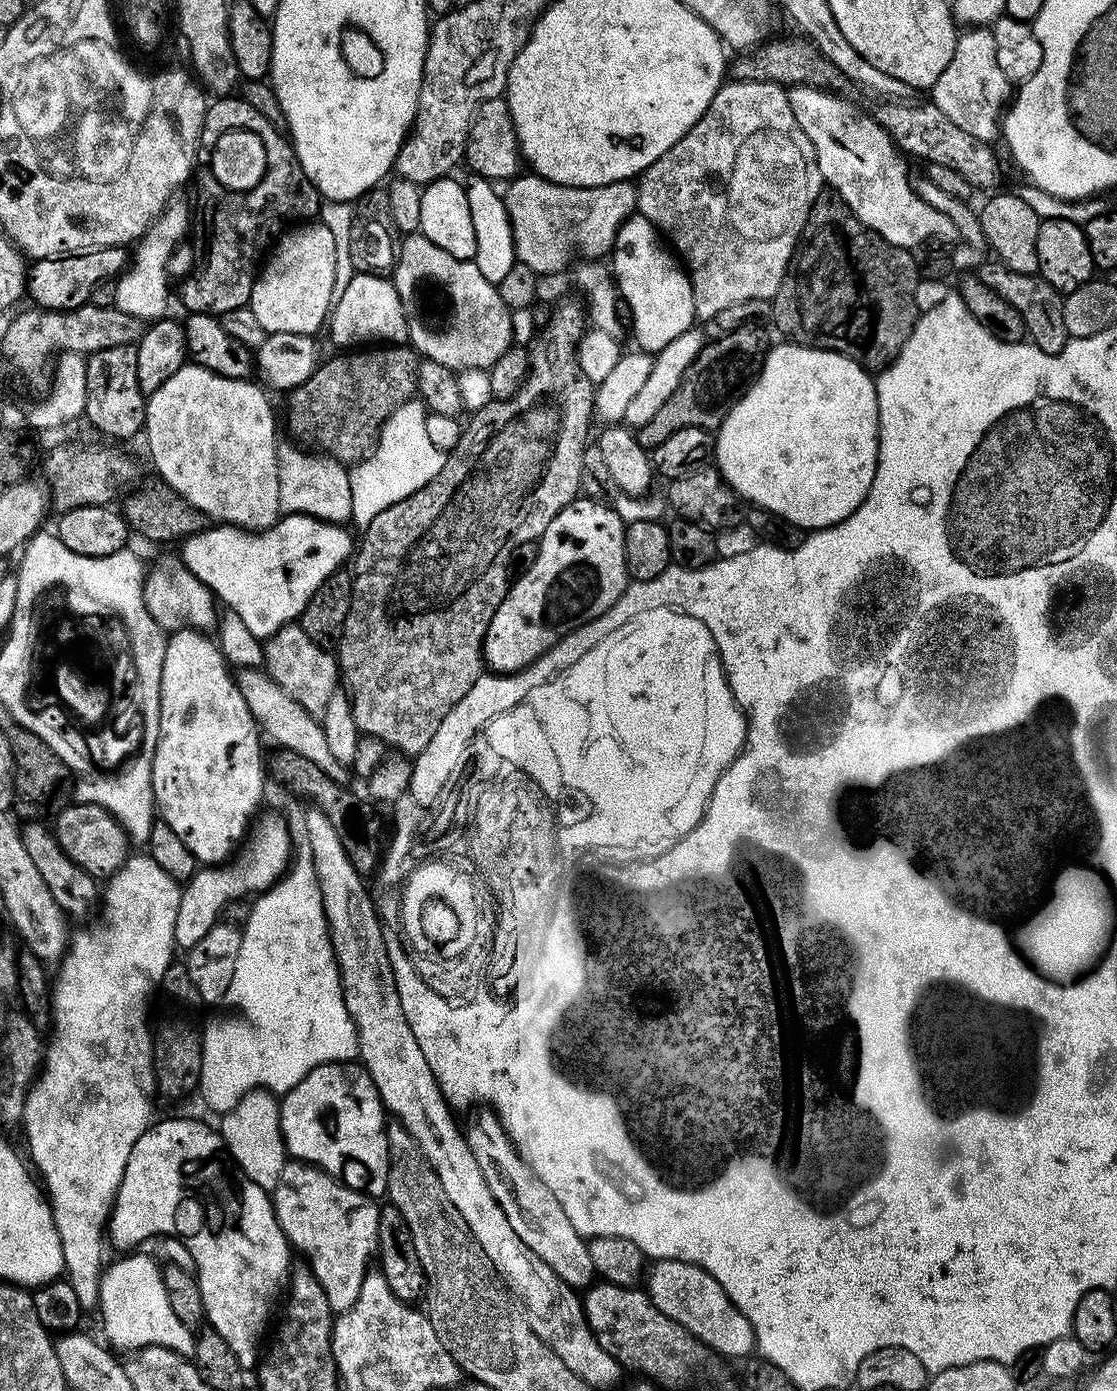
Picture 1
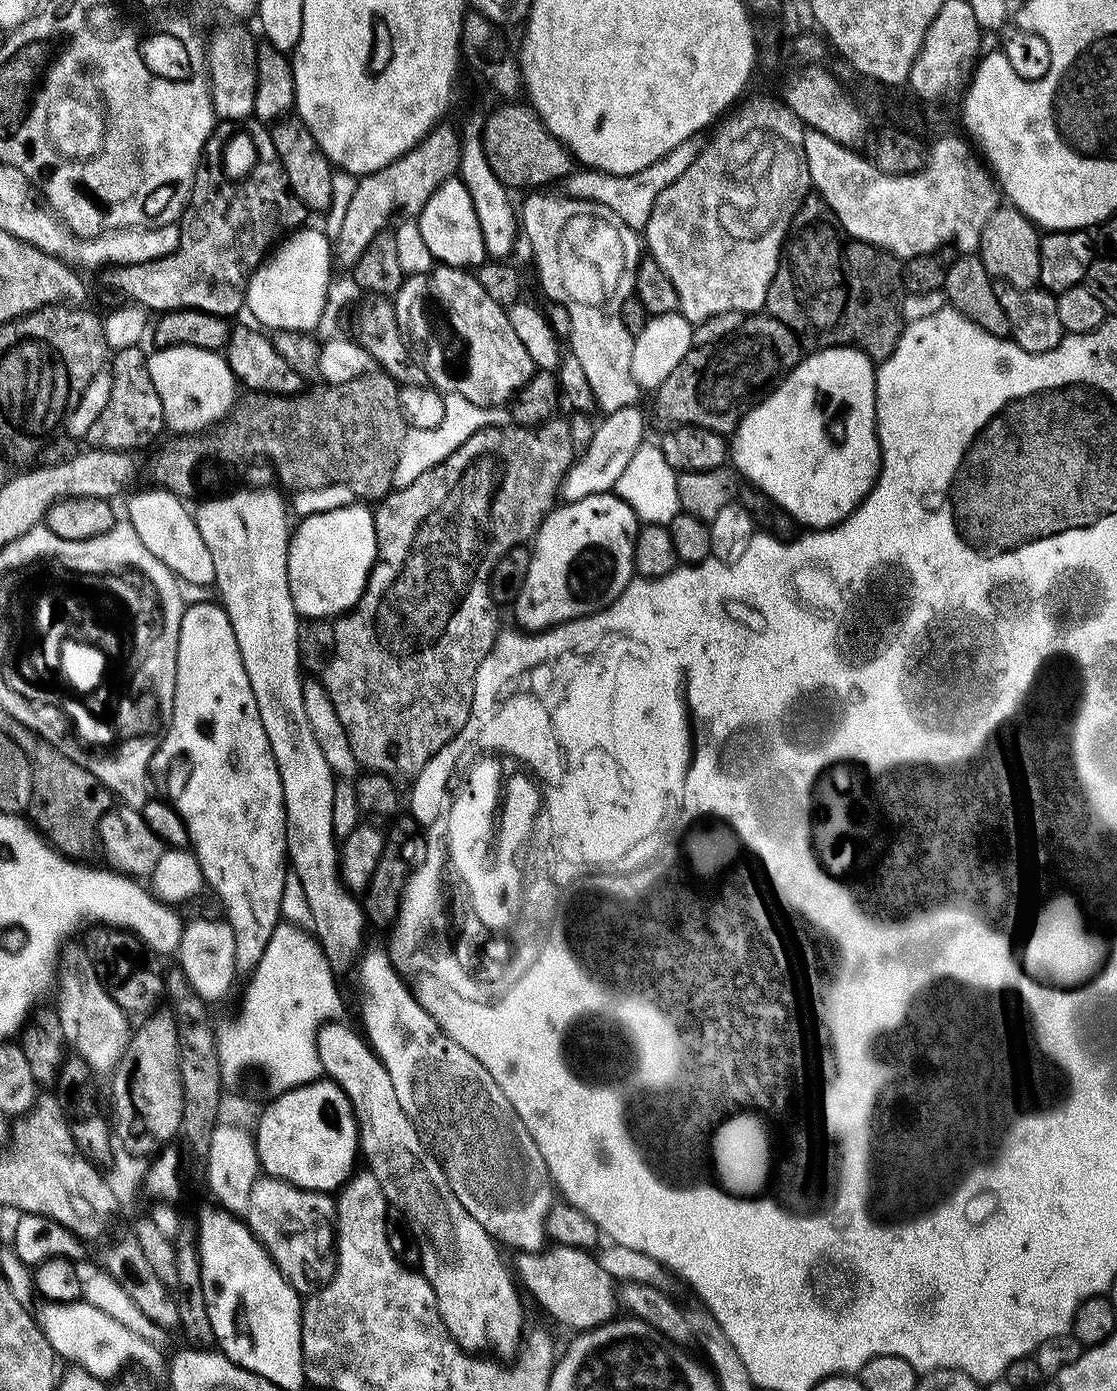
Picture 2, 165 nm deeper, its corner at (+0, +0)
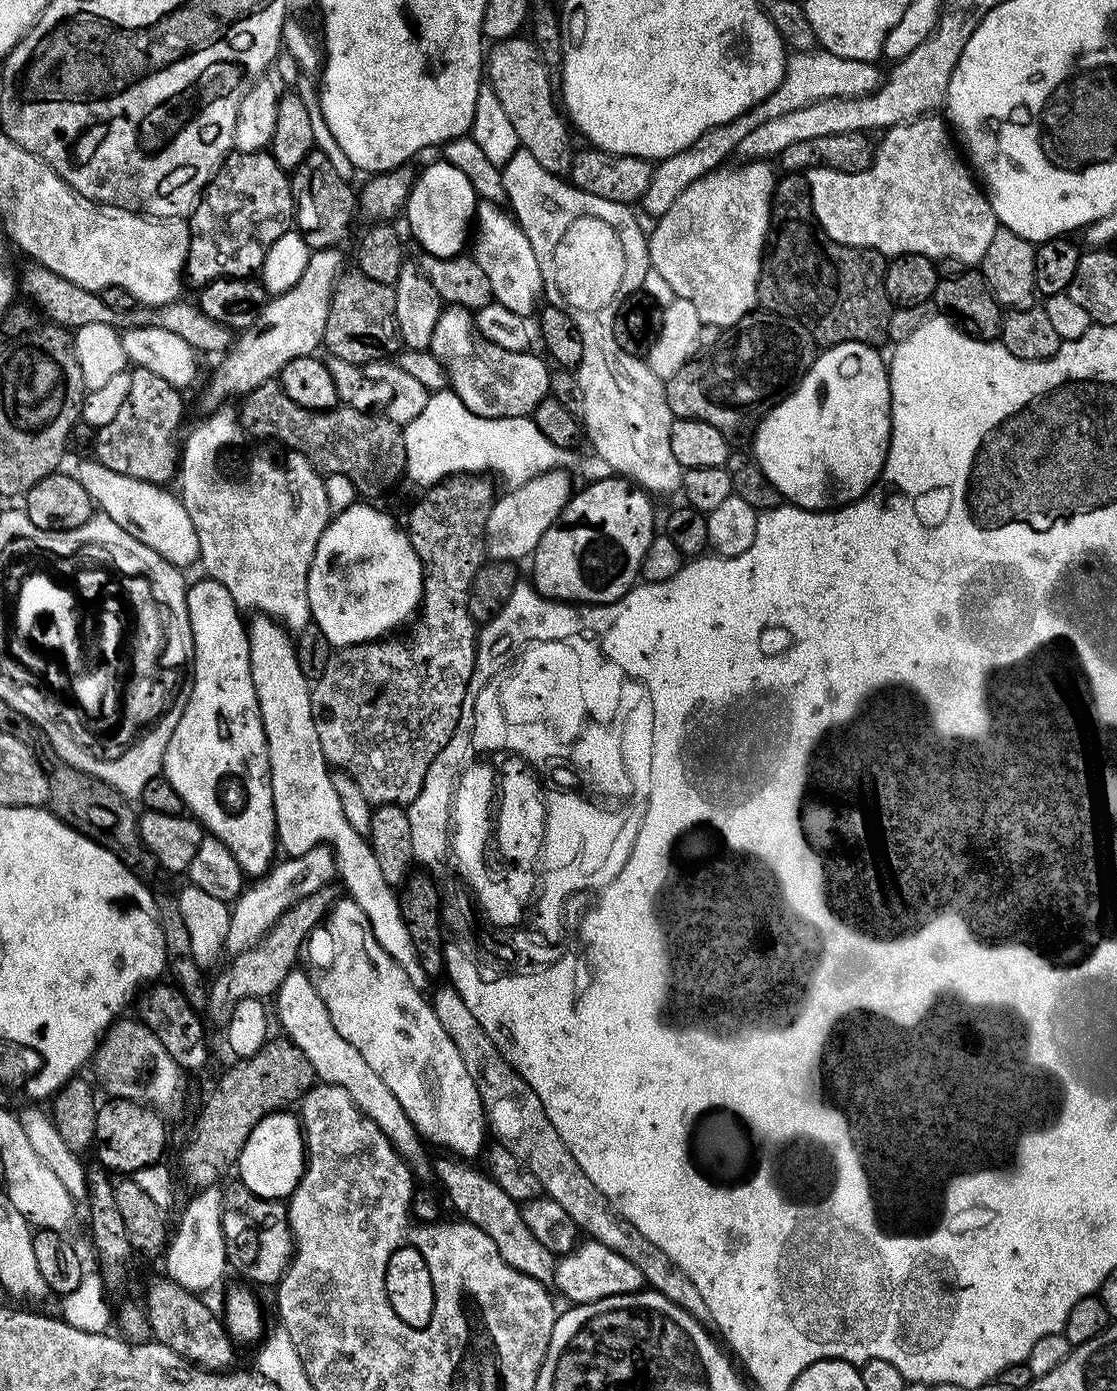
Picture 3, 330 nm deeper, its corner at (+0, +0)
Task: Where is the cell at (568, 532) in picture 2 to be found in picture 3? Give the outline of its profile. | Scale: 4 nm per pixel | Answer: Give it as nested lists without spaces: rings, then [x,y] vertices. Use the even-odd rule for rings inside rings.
[[[609,474],[604,480],[594,480],[585,483],[583,486],[585,488],[581,492],[579,489],[568,500],[568,505],[560,512],[560,519],[550,526],[550,530],[546,530],[546,534],[542,534],[542,538],[538,542],[535,552],[530,557],[530,563],[532,563],[530,583],[541,596],[547,596],[549,600],[571,602],[576,606],[585,606],[584,604],[601,604],[601,606],[607,606],[620,600],[637,583],[640,575],[640,567],[642,566],[642,558],[646,558],[646,550],[650,547],[653,536],[657,535],[658,532],[658,528],[656,528],[656,516],[652,513],[651,502],[648,501],[651,500],[649,493],[633,484],[631,480],[624,479],[623,476]]]

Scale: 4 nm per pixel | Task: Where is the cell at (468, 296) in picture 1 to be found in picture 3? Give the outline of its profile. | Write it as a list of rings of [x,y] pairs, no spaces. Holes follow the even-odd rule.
[[[448,306],[441,311],[427,351],[438,358],[448,373],[447,387],[455,392],[466,410],[482,418],[531,417],[539,403],[550,396],[550,368],[544,365],[545,357],[535,356],[532,350],[507,352],[502,346],[491,344],[477,332],[473,313],[467,308]]]

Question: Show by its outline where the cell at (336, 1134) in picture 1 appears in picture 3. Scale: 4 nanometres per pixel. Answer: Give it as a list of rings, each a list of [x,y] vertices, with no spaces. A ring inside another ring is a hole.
[[[291,1111],[272,1112],[250,1130],[250,1138],[246,1138],[246,1146],[242,1146],[238,1165],[239,1183],[246,1186],[258,1198],[263,1200],[279,1200],[292,1195],[292,1191],[300,1184],[300,1176],[304,1173],[304,1133],[299,1119],[291,1116]]]

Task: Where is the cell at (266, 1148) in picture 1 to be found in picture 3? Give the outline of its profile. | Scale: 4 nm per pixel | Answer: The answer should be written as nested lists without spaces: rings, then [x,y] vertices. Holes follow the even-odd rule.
[[[219,1187],[199,1189],[196,1197],[184,1208],[180,1216],[180,1225],[175,1225],[171,1233],[163,1257],[167,1279],[173,1280],[178,1286],[197,1294],[204,1294],[207,1288],[212,1288],[229,1271],[230,1265],[226,1246],[229,1241],[222,1230],[222,1214],[224,1207],[224,1193]]]

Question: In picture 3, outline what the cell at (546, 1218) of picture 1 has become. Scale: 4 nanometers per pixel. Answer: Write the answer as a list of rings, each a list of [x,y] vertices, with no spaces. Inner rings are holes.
[[[348,896],[337,899],[329,909],[326,928],[327,924],[328,936],[332,939],[332,957],[328,960],[328,969],[321,974],[320,980],[318,976],[315,986],[322,1002],[326,1002],[334,1030],[338,1030],[338,1034],[342,1034],[342,1038],[346,1038],[346,1042],[350,1042],[354,1050],[366,1058],[374,1074],[386,1082],[390,1094],[398,1098],[402,1110],[406,1110],[410,1122],[429,1145],[437,1144],[444,1148],[440,1150],[456,1158],[476,1158],[472,1156],[478,1155],[480,1151],[481,1155],[486,1148],[484,1139],[490,1136],[482,1098],[457,1047],[438,1022],[429,997],[410,984],[402,966],[378,944],[364,910],[356,901]]]

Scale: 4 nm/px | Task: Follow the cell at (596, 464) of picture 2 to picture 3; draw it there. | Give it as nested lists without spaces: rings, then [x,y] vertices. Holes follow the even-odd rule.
[[[560,470],[543,472],[524,484],[515,485],[501,500],[500,497],[493,499],[482,537],[483,547],[491,559],[520,562],[523,556],[524,559],[531,557],[542,534],[560,519],[560,512],[574,494],[574,487],[564,476],[567,475]]]

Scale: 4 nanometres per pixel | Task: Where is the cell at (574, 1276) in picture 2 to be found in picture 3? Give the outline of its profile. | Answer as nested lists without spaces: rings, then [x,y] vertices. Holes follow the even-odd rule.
[[[448,1154],[441,1157],[440,1161],[435,1161],[434,1176],[435,1179],[440,1179],[449,1202],[456,1207],[456,1212],[460,1215],[457,1217],[478,1226],[478,1230],[482,1230],[482,1234],[486,1234],[486,1238],[498,1246],[498,1254],[502,1254],[502,1258],[506,1258],[514,1270],[541,1282],[551,1281],[554,1276],[554,1255],[527,1228],[521,1205],[510,1194],[506,1194],[502,1186],[495,1184],[487,1171],[479,1172],[472,1165],[475,1163]]]

